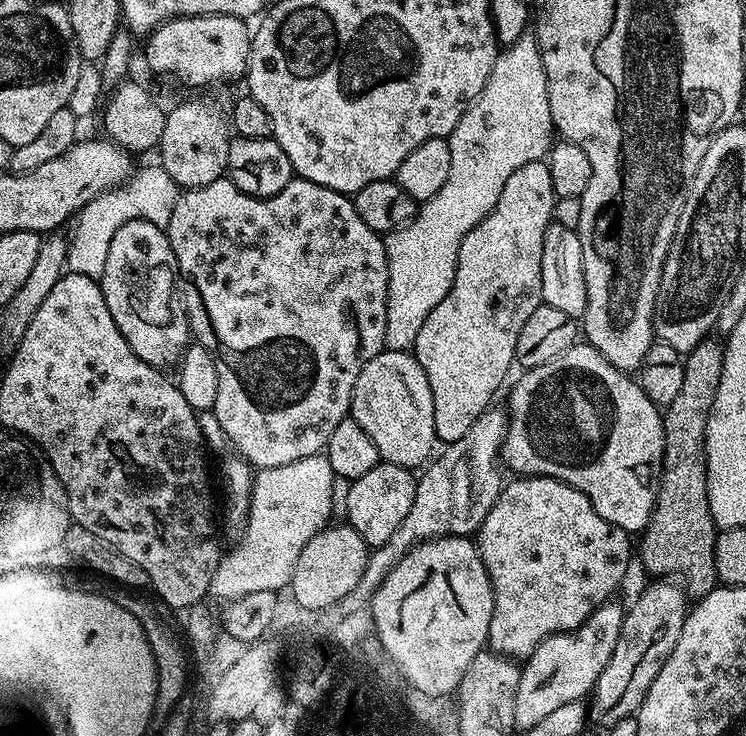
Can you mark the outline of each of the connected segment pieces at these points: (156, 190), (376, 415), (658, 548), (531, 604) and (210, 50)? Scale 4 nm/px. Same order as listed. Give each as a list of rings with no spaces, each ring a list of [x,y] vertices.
[[[156,162],[146,165],[145,168],[137,167],[128,179],[116,187],[98,193],[74,217],[76,225],[72,228],[72,236],[67,237],[67,271],[99,278],[102,270],[106,270],[106,253],[109,252],[110,241],[114,234],[118,234],[118,229],[131,220],[149,220],[166,226],[170,222],[170,214],[174,214],[177,195],[174,178],[170,178],[170,174],[166,174],[166,170]]]
[[[385,350],[362,366],[362,374],[358,374],[358,382],[354,382],[350,416],[374,438],[381,461],[416,470],[427,465],[437,451],[434,394],[426,370],[422,370],[411,351]]]
[[[706,338],[684,356],[682,387],[674,402],[663,409],[664,418],[664,473],[660,475],[660,489],[656,495],[656,509],[651,522],[638,540],[638,560],[644,563],[652,578],[679,578],[687,595],[699,598],[710,594],[718,587],[714,570],[714,546],[716,545],[716,524],[710,514],[708,501],[708,471],[706,470],[706,422],[718,394],[718,382],[722,382],[724,365],[724,344],[719,339]]]
[[[520,476],[512,478],[509,484],[507,481],[501,487],[498,502],[494,502],[490,514],[486,514],[478,533],[480,557],[488,570],[488,577],[492,582],[492,593],[496,598],[494,614],[488,631],[487,647],[491,651],[507,654],[513,658],[527,658],[546,638],[559,632],[569,632],[577,628],[578,625],[584,624],[586,618],[599,605],[607,604],[615,597],[612,595],[615,594],[616,587],[623,582],[624,575],[628,572],[628,563],[634,560],[634,544],[633,541],[631,544],[628,540],[631,540],[629,532],[622,530],[616,524],[606,522],[606,518],[602,518],[602,514],[598,514],[598,510],[594,510],[590,498],[586,498],[586,494],[582,494],[577,488],[566,482],[555,480],[552,476]]]
[[[179,16],[159,24],[143,41],[144,60],[160,76],[173,76],[184,84],[212,84],[215,80],[236,80],[248,71],[252,32],[239,16]]]

